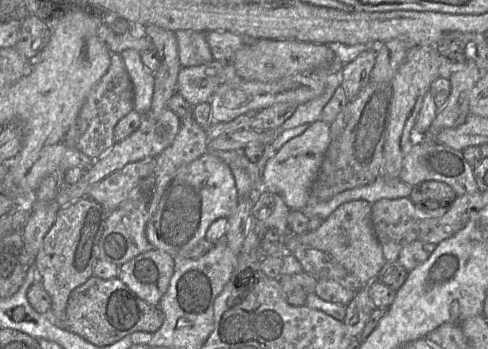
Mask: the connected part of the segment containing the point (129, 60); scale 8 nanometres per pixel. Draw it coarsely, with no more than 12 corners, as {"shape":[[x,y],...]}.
{"shape":[[137,50],[120,55],[133,84],[134,109],[151,108],[153,72]]}

